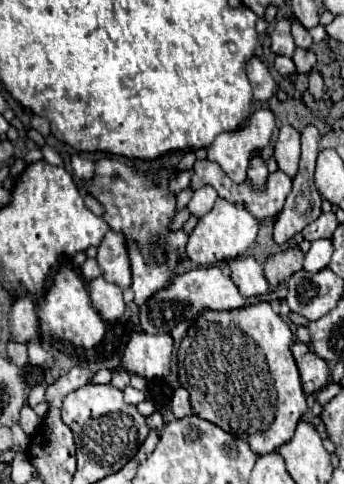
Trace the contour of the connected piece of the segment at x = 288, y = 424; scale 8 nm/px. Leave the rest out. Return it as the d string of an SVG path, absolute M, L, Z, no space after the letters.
M268 301L252 303L252 305L230 309L230 311L204 309L192 321L192 325L188 327L176 351L178 379L180 379L180 385L190 393L192 413L198 415L200 419L206 419L222 427L230 435L242 437L242 431L244 431L246 443L252 447L256 455L272 453L280 445L288 443L288 439L292 439L294 435L296 423L302 419L304 411L308 409L290 345L292 345L292 331L288 323L282 321L282 317L272 309Z

